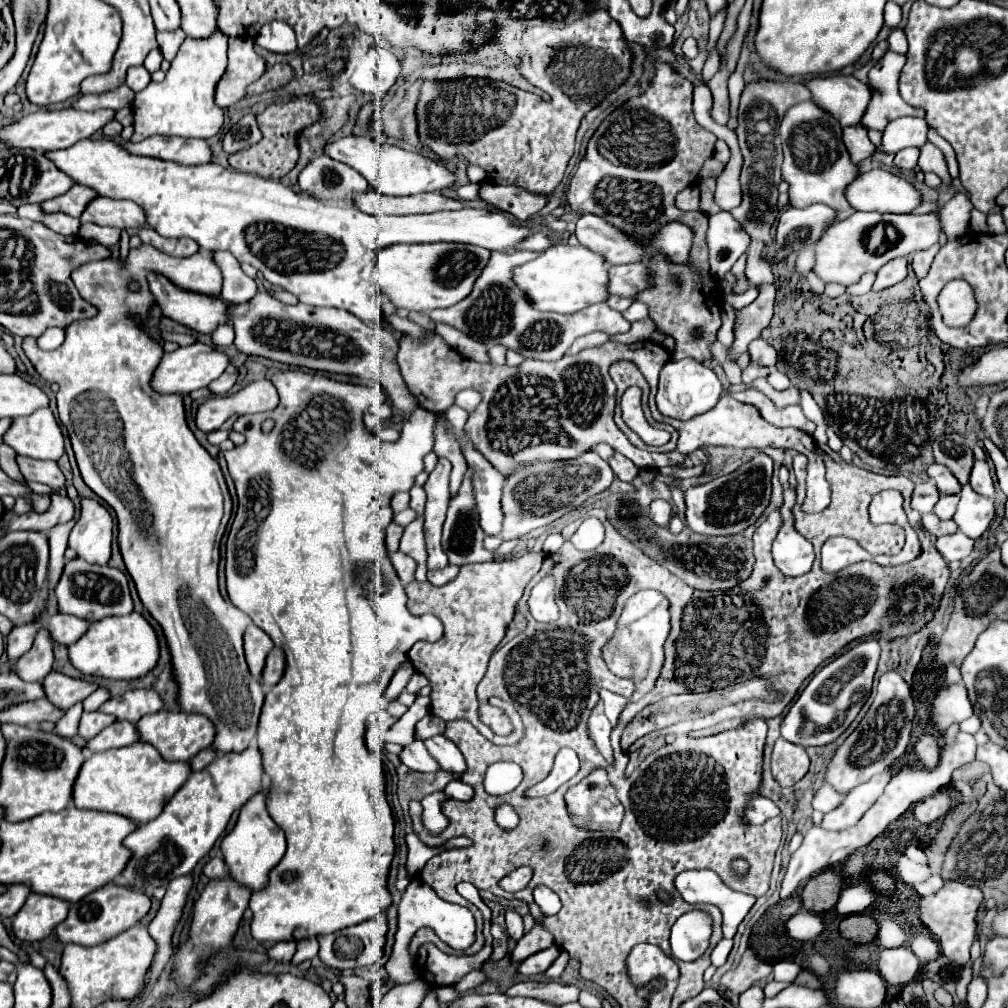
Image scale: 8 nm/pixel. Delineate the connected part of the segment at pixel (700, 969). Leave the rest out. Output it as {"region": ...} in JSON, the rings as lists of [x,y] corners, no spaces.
{"region":[[[707,950],[695,962],[679,962],[679,970],[681,970],[681,980],[679,980],[679,990],[677,990],[679,1000],[689,1000],[705,988],[703,972],[711,966],[709,954],[711,954],[711,950]]]}

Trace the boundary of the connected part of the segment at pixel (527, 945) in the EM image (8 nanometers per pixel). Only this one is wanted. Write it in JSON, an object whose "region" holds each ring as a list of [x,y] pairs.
{"region":[[[535,922],[535,925],[521,940],[519,944],[513,948],[513,952],[509,954],[511,962],[523,962],[525,958],[529,958],[531,954],[545,950],[553,944],[553,936],[551,932],[544,928],[541,922]]]}

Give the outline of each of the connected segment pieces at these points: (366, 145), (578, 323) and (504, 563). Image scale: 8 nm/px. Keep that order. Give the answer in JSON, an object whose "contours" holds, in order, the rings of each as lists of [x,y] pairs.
{"contours":[[[[345,136],[341,140],[335,140],[327,144],[325,154],[355,168],[363,178],[369,180],[369,184],[375,190],[379,190],[385,196],[411,196],[411,194],[421,194],[421,192],[437,192],[437,190],[453,188],[455,184],[453,172],[445,168],[443,164],[431,158],[425,158],[417,152],[407,152],[397,146],[379,144],[365,136]]],[[[511,254],[491,256],[487,268],[475,282],[473,292],[465,300],[445,310],[433,310],[429,312],[429,316],[435,322],[445,322],[455,326],[457,330],[465,332],[467,336],[487,346],[503,344],[509,350],[515,350],[517,354],[521,354],[523,358],[547,360],[547,362],[559,360],[579,336],[585,336],[591,332],[605,332],[607,336],[629,332],[631,324],[621,316],[621,312],[611,310],[605,302],[587,306],[585,310],[579,310],[567,316],[535,310],[529,298],[513,282],[513,268],[527,264],[529,260],[535,260],[535,258],[537,256],[511,256]]],[[[527,552],[519,558],[495,560],[485,564],[467,564],[459,568],[459,574],[445,586],[433,586],[431,582],[407,584],[407,610],[415,616],[435,614],[443,622],[443,636],[437,642],[419,640],[409,650],[409,660],[417,672],[429,678],[431,692],[431,714],[451,722],[463,718],[471,722],[487,740],[493,744],[517,744],[517,734],[523,738],[521,728],[515,726],[513,734],[497,736],[477,716],[477,684],[487,672],[489,658],[505,638],[505,630],[515,614],[515,604],[523,596],[525,586],[542,567],[546,554]]]]}

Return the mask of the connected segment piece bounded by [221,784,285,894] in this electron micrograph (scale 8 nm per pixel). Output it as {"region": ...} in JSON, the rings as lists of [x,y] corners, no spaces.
{"region":[[[267,784],[257,796],[253,796],[241,808],[235,828],[221,842],[221,856],[225,860],[229,876],[241,886],[249,888],[251,894],[267,886],[269,872],[279,864],[279,860],[285,854],[285,836],[283,836],[283,830],[277,824],[273,824],[271,816],[265,810],[265,794],[267,794]]]}

